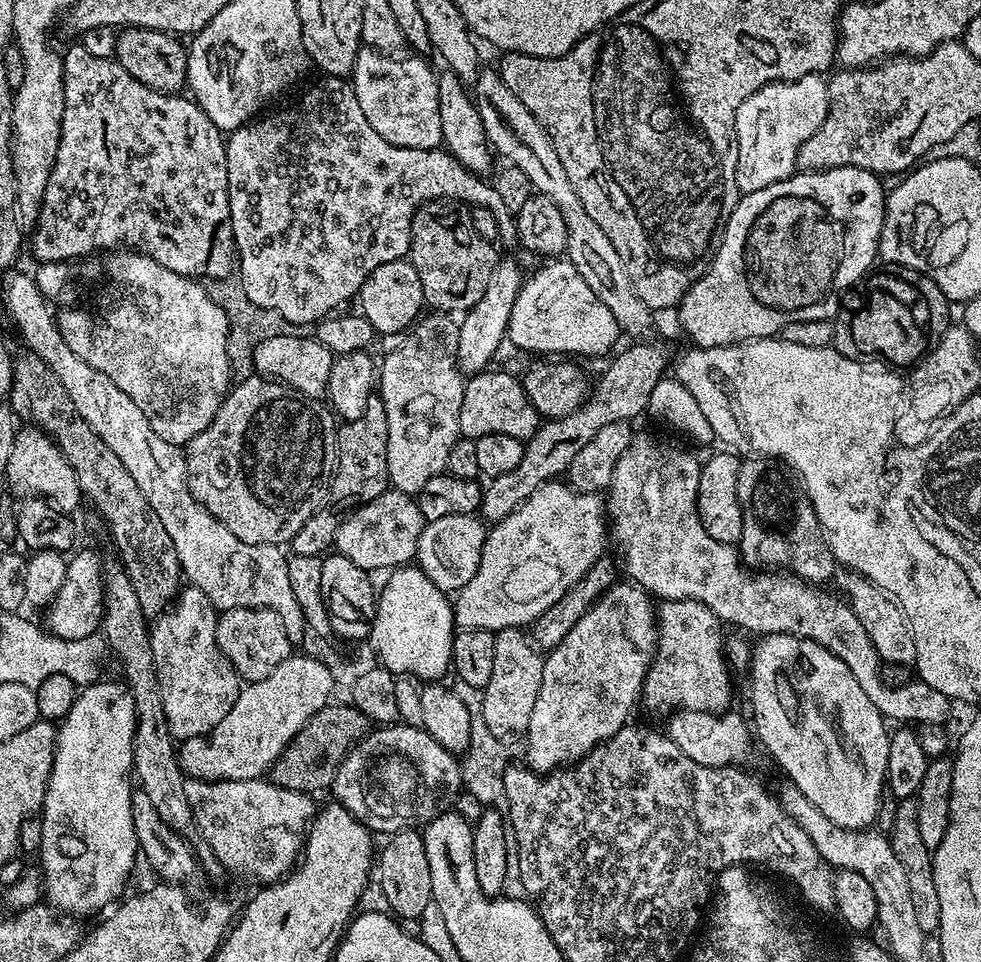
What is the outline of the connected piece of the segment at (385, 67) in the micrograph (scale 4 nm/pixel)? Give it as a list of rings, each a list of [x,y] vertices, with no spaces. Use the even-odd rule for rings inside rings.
[[[361,47],[352,67],[350,83],[366,114],[366,122],[399,148],[430,150],[443,145],[442,119],[439,114],[439,90],[437,73],[427,64],[427,59],[408,54],[405,60],[396,54],[376,52]]]

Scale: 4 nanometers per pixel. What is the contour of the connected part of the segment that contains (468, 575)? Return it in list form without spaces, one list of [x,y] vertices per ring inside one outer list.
[[[450,514],[449,517],[427,521],[419,536],[415,561],[436,586],[449,594],[455,593],[477,573],[487,535],[485,521],[476,514]]]

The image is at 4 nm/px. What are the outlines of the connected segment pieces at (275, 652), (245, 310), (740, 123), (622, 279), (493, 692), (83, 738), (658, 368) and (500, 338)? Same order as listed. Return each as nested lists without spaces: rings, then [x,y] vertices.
[[[269,608],[223,609],[216,618],[216,645],[244,682],[266,678],[294,648],[286,634],[286,626],[282,626],[282,618]]]
[[[233,274],[221,280],[207,281],[208,296],[220,307],[222,314],[226,314],[228,323],[228,337],[226,338],[226,354],[233,381],[247,380],[253,375],[252,359],[257,344],[266,342],[266,338],[298,338],[305,335],[306,328],[302,324],[286,322],[277,312],[260,308],[250,298],[246,298],[246,290],[242,286],[239,275]]]
[[[823,75],[803,76],[797,80],[786,80],[775,84],[767,84],[762,86],[754,94],[750,94],[750,98],[746,98],[746,102],[742,102],[742,106],[736,115],[736,141],[738,142],[738,166],[736,167],[736,185],[741,194],[745,192],[753,192],[754,190],[762,190],[766,186],[770,186],[779,180],[785,180],[786,177],[793,175],[797,171],[796,159],[798,152],[802,150],[802,146],[806,142],[806,138],[810,138],[818,130],[818,126],[822,126],[822,122],[828,113],[828,80]]]
[[[486,66],[481,69],[473,83],[472,92],[489,145],[498,156],[504,156],[507,163],[522,170],[530,178],[533,189],[539,195],[550,197],[561,211],[567,230],[565,257],[585,279],[590,290],[597,294],[600,301],[606,303],[626,336],[630,335],[634,340],[651,339],[654,332],[653,311],[636,295],[624,263],[610,238],[606,237],[598,222],[582,206],[581,199],[570,185],[570,178],[563,169],[561,158],[554,150],[549,136],[542,130],[541,124],[518,101],[517,95],[502,82],[499,71],[493,67],[490,69]]]
[[[503,628],[496,633],[494,674],[482,689],[484,721],[495,736],[508,738],[511,732],[527,733],[530,714],[534,714],[534,702],[538,702],[542,686],[544,659],[541,649],[521,629]]]
[[[98,680],[85,685],[77,693],[74,706],[59,723],[51,776],[40,811],[42,842],[38,866],[45,901],[64,914],[88,916],[101,913],[102,908],[107,909],[123,895],[130,871],[135,867],[139,846],[131,814],[130,784],[135,730],[133,696],[119,681]]]
[[[632,342],[625,352],[617,351],[611,357],[612,365],[597,384],[595,381],[588,400],[578,411],[557,420],[545,419],[537,427],[532,439],[525,443],[518,470],[510,470],[510,474],[494,476],[487,481],[479,511],[485,521],[505,520],[541,486],[563,477],[572,459],[594,438],[594,434],[598,434],[598,430],[602,430],[602,426],[610,426],[610,422],[619,420],[635,421],[635,416],[647,409],[654,388],[665,379],[664,367],[668,364],[667,354],[654,343]]]
[[[501,259],[496,265],[494,274],[490,274],[490,283],[482,293],[482,298],[470,311],[463,313],[458,324],[460,333],[454,343],[456,345],[456,361],[460,364],[460,370],[465,377],[485,371],[491,365],[488,363],[495,358],[500,343],[505,343],[510,314],[514,310],[514,302],[518,298],[525,279],[525,273],[520,273],[520,268],[514,261]]]

